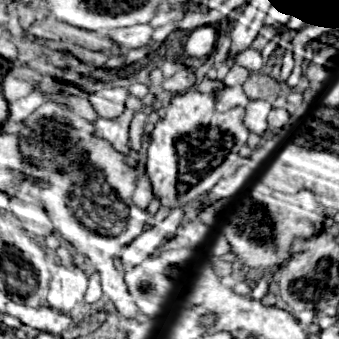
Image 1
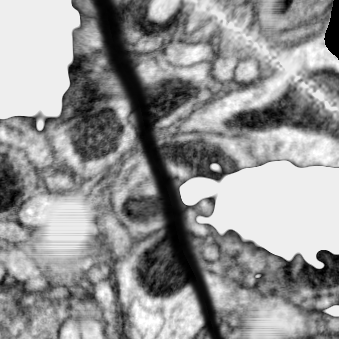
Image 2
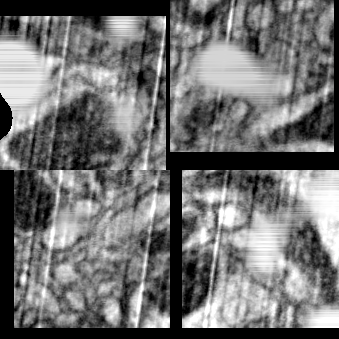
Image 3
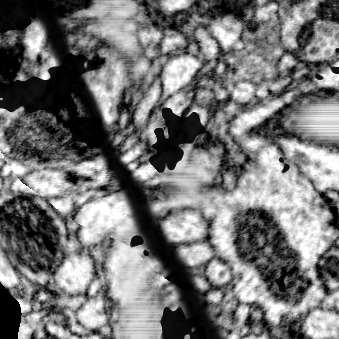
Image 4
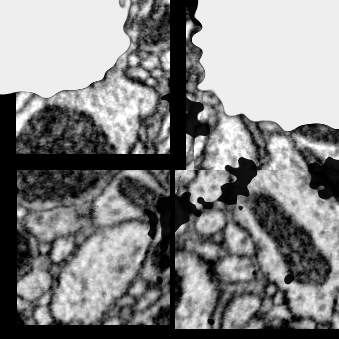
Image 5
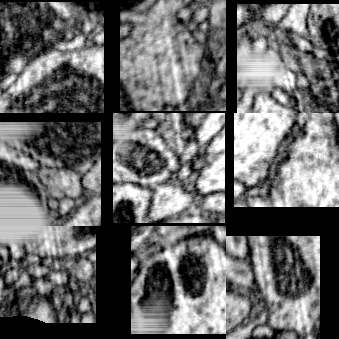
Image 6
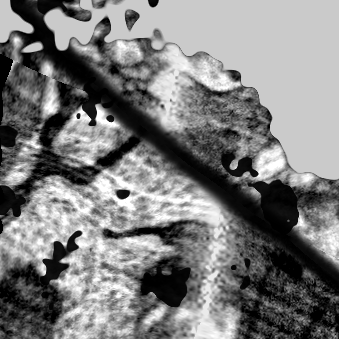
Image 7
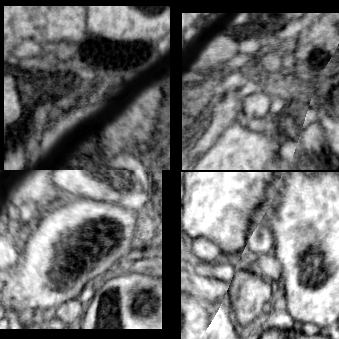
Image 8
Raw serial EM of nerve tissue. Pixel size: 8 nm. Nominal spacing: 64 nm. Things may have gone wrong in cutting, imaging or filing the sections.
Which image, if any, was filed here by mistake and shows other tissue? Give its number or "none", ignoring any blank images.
7

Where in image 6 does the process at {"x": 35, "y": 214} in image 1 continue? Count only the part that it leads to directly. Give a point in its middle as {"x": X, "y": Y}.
{"x": 67, "y": 183}

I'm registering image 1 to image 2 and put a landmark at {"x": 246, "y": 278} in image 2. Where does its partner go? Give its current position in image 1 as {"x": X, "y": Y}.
{"x": 252, "y": 292}

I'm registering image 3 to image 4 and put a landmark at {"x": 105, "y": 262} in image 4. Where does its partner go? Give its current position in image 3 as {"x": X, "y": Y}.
{"x": 88, "y": 232}

